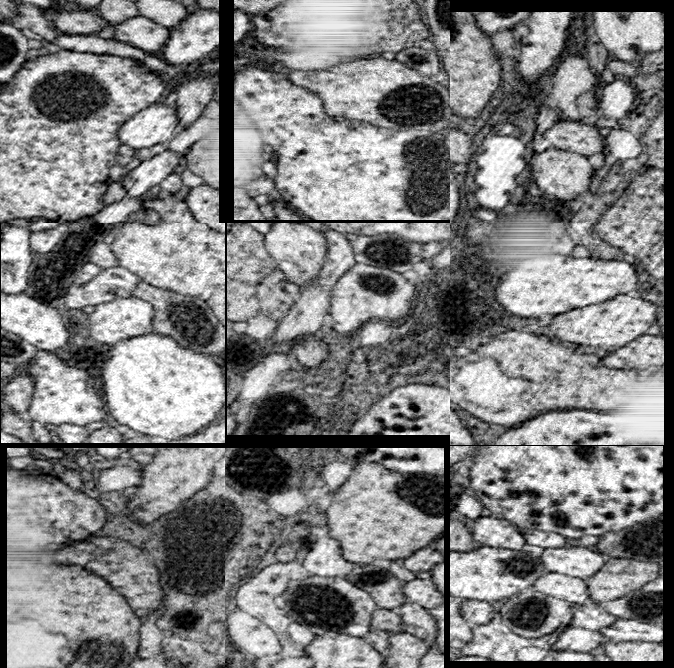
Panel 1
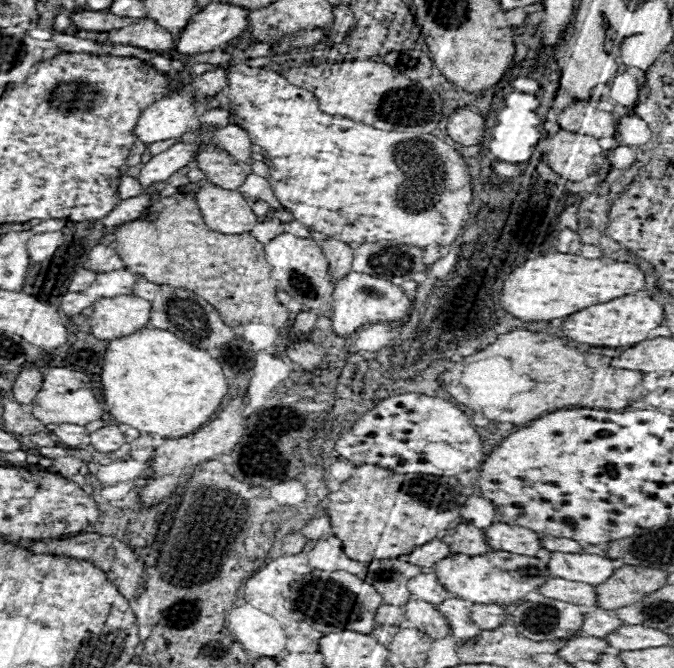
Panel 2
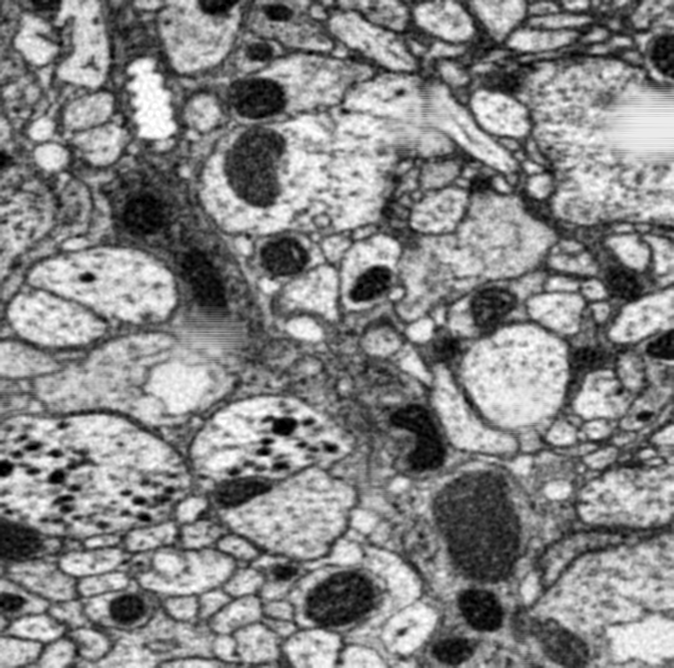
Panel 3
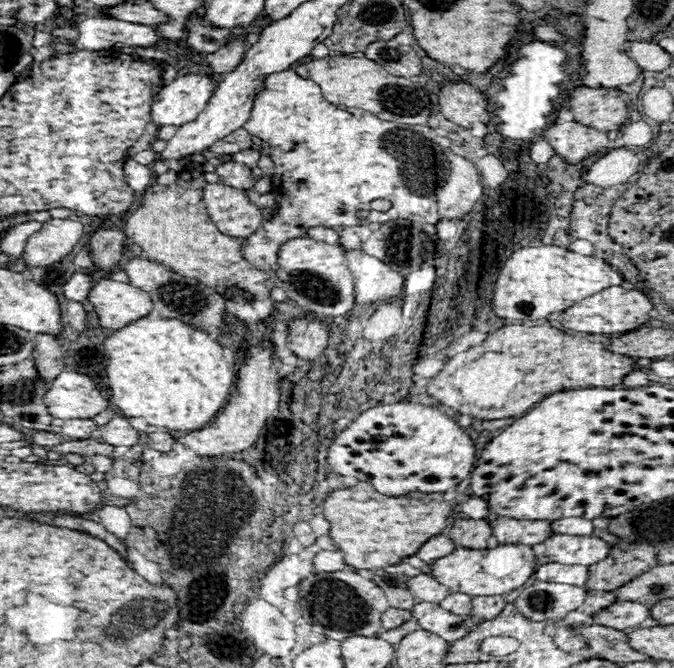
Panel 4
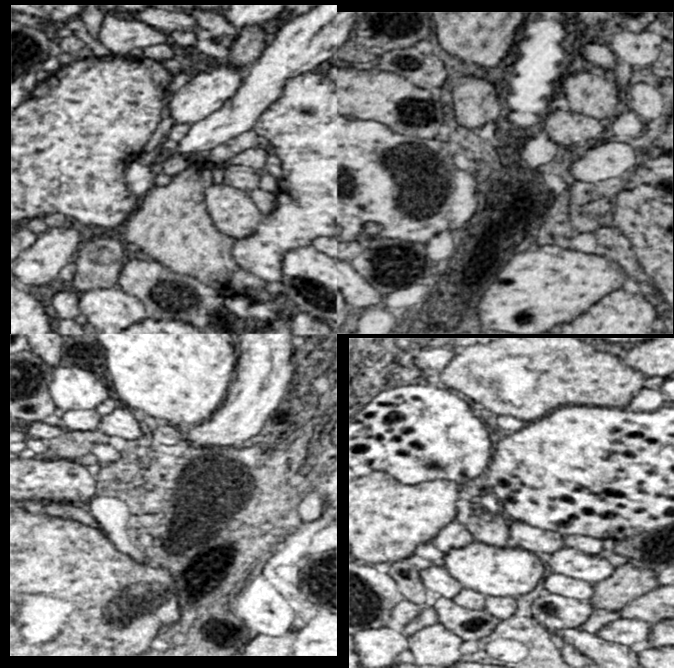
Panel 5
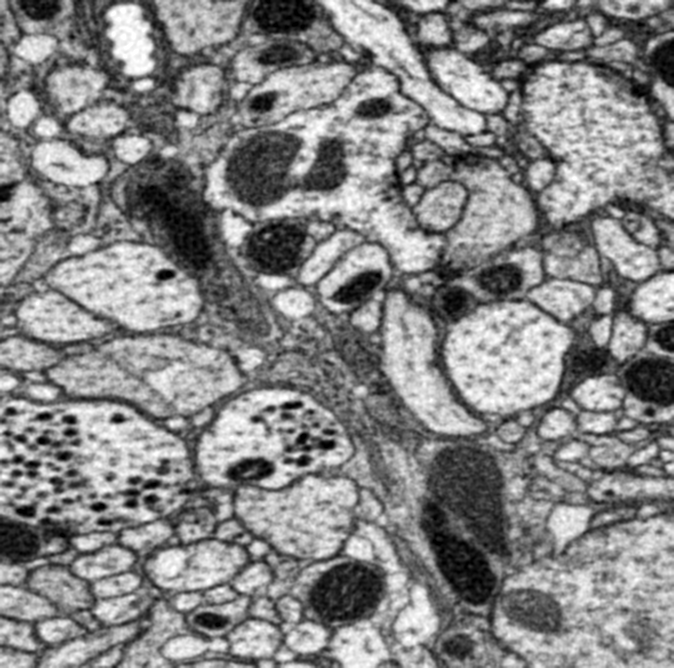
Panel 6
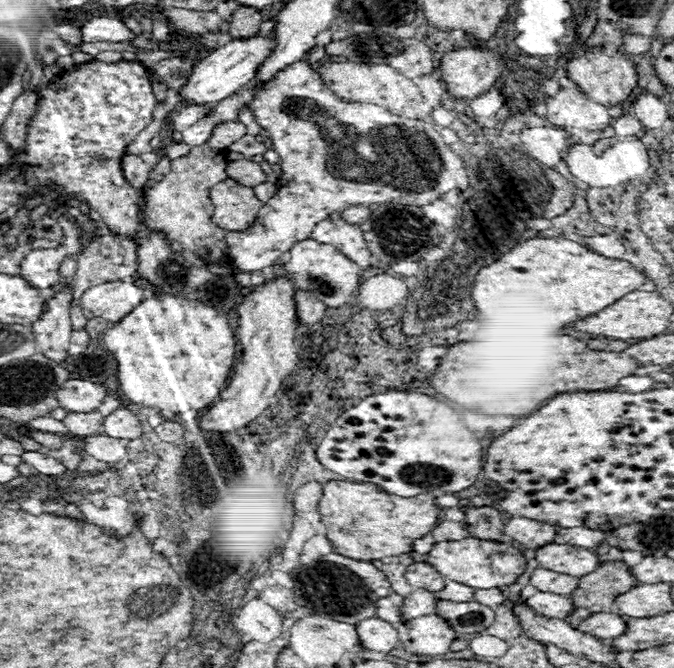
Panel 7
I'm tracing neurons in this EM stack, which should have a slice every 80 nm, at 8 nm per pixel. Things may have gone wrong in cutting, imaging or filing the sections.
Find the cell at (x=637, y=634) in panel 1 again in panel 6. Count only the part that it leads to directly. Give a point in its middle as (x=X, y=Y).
(x=53, y=632)

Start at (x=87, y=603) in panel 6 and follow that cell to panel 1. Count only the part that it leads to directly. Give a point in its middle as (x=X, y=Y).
(x=619, y=578)

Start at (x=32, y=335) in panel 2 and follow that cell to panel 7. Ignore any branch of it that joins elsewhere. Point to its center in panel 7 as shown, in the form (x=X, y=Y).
(x=4, y=299)

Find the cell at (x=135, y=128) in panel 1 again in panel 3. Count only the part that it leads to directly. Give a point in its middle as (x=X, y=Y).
(x=503, y=117)

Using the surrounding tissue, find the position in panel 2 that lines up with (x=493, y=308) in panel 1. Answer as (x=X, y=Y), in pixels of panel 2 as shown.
(x=503, y=309)

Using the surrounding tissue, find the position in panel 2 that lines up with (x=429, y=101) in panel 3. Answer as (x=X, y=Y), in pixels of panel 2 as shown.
(x=239, y=99)

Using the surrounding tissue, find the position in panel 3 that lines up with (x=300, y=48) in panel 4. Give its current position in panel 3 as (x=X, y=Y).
(x=362, y=49)

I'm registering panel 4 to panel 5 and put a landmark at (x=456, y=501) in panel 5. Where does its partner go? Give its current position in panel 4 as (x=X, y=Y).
(x=440, y=512)

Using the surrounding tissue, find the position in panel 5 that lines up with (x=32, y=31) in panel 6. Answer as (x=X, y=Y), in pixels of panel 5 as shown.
(x=641, y=31)

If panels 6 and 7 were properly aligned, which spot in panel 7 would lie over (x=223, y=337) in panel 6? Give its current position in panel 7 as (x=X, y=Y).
(x=457, y=335)

